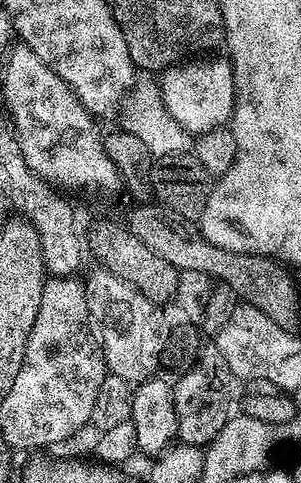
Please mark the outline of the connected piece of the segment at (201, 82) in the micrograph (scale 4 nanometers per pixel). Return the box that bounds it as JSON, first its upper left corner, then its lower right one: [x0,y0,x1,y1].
[157,56,234,136]

